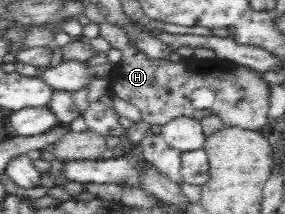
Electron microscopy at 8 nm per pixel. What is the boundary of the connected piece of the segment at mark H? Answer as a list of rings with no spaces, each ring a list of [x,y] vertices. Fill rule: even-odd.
[[[123,46],[123,60],[109,73],[114,84],[112,94],[134,104],[149,124],[167,124],[179,117],[197,119],[209,115],[218,116],[225,127],[237,127],[257,131],[268,120],[269,84],[244,66],[221,59],[192,59],[177,62],[153,60],[136,46]],[[208,88],[215,94],[210,108],[195,109],[193,92]]]

